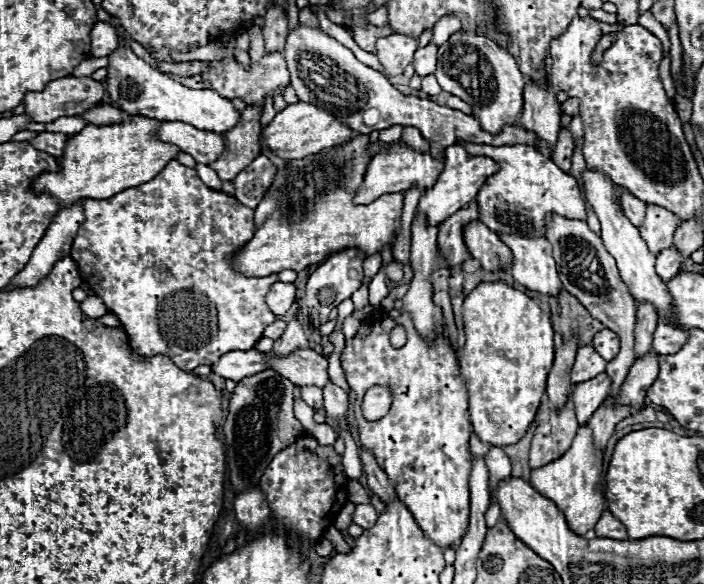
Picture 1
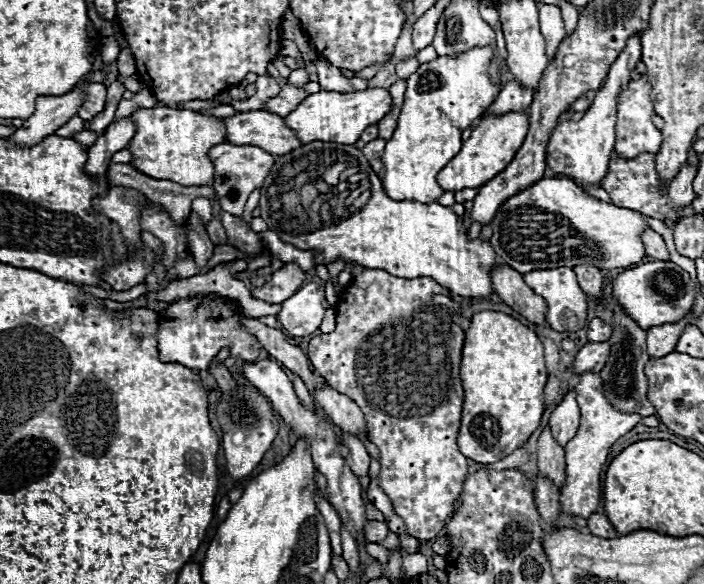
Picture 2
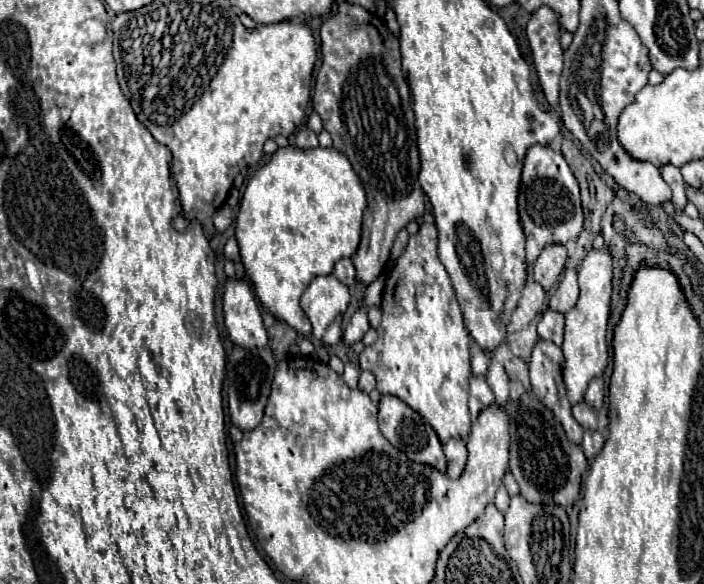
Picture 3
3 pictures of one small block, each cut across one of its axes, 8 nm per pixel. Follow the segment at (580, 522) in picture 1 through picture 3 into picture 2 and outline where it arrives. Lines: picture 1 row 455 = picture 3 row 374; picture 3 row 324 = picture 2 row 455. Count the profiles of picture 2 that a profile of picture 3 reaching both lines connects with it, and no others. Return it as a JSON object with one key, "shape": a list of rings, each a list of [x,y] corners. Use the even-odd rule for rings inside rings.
{"shape":[[[594,372],[580,374],[580,380],[574,390],[578,394],[582,420],[580,420],[578,434],[566,444],[566,480],[560,490],[560,508],[562,508],[562,512],[566,512],[570,516],[588,518],[590,514],[596,512],[598,502],[600,502],[600,472],[606,464],[612,444],[620,436],[630,432],[640,422],[640,416],[614,410],[614,406],[602,394],[600,376]]]}

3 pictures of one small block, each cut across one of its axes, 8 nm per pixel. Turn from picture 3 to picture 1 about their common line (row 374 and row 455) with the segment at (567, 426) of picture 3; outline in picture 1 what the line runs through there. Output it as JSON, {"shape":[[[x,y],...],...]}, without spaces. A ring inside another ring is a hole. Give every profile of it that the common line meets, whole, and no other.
{"shape":[[[570,398],[564,408],[554,410],[548,422],[536,428],[530,448],[530,468],[540,468],[558,460],[570,448],[578,428],[580,424],[576,420],[576,410]]]}

